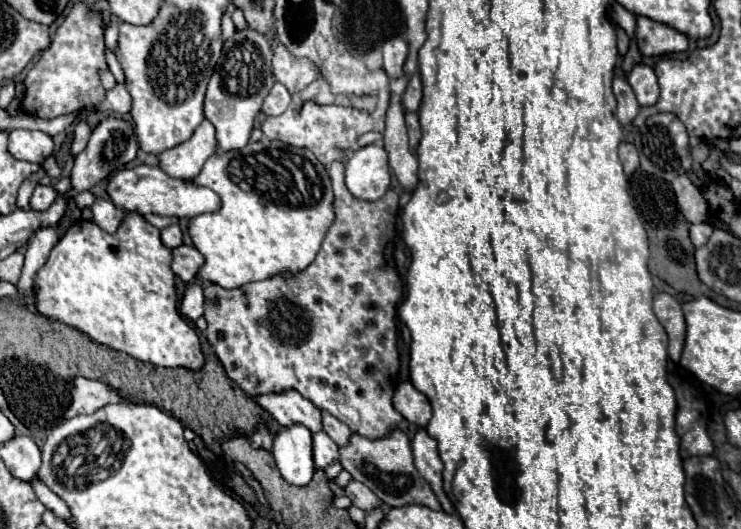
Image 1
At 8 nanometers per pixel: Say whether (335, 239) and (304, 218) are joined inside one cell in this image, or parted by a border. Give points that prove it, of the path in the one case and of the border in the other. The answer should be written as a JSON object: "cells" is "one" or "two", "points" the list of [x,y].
{"cells":"two","points":[[256,282],[274,278],[274,276],[290,277],[292,274],[297,274],[308,268],[316,259],[322,242],[335,220],[333,186],[326,166]]}

